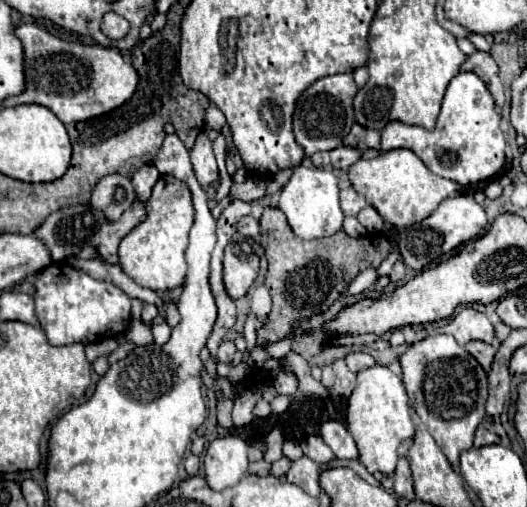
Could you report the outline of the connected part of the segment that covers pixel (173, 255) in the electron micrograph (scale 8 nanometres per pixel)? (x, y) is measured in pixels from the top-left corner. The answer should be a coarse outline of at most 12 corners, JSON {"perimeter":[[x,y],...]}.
{"perimeter":[[159,176],[117,250],[143,288],[165,292],[187,274],[193,202],[185,182]]}

